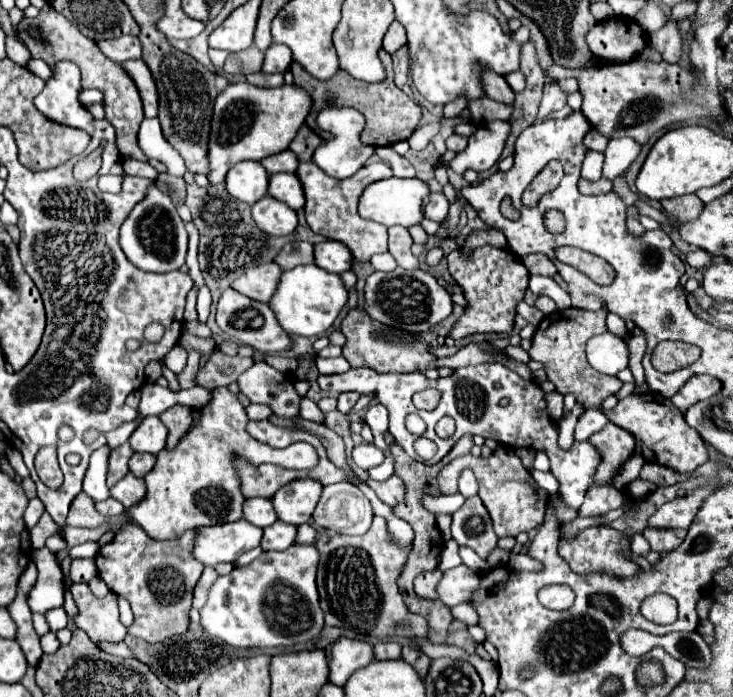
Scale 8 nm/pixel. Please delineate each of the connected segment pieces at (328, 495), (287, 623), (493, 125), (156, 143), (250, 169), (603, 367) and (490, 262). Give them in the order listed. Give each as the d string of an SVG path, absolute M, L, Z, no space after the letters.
M349 482L325 486L313 512L315 524L339 534L365 534L371 518L373 510L369 500L361 496L361 490Z
M293 544L283 552L263 552L247 566L237 566L227 576L219 576L211 590L205 606L199 610L203 630L223 640L229 646L237 648L275 648L275 646L293 646L299 642L313 640L323 628L323 612L319 608L319 594L315 586L315 570L317 570L319 554L317 548Z
M497 120L481 124L477 132L469 138L469 146L449 162L449 168L455 170L457 174L465 174L465 170L475 170L475 172L489 170L499 160L507 134L509 134L509 122Z
M157 118L143 120L143 124L139 128L139 146L147 154L149 160L163 162L171 176L181 178L185 174L185 162L183 162L181 154L165 140Z
M239 162L227 174L227 190L237 200L247 204L255 204L259 198L267 194L269 174L261 168L259 162Z
M609 332L593 336L587 342L587 360L597 372L615 376L619 370L627 368L629 362L627 342Z
M479 246L469 256L453 250L447 256L447 262L449 274L463 288L467 300L463 316L453 324L447 336L459 340L477 332L511 332L515 320L515 304L523 300L529 282L529 272L523 262L515 254L493 246Z

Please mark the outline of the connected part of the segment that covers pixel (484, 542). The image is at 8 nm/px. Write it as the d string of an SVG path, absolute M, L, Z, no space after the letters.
M479 496L467 498L467 502L453 514L451 536L459 546L467 546L477 552L477 556L487 558L497 546L497 534L493 532L493 522Z

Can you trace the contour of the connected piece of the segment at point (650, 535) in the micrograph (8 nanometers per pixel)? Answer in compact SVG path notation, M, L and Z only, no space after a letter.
M645 528L643 536L649 540L651 550L655 552L671 552L683 542L683 530L677 528Z

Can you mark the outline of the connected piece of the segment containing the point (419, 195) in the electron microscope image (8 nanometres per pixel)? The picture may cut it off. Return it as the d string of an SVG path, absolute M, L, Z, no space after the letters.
M387 178L387 180L379 180L373 182L371 186L365 188L365 192L359 198L359 214L365 220L373 220L379 222L383 226L415 226L421 224L421 220L425 218L423 208L427 204L429 198L425 198L425 182L419 178Z

